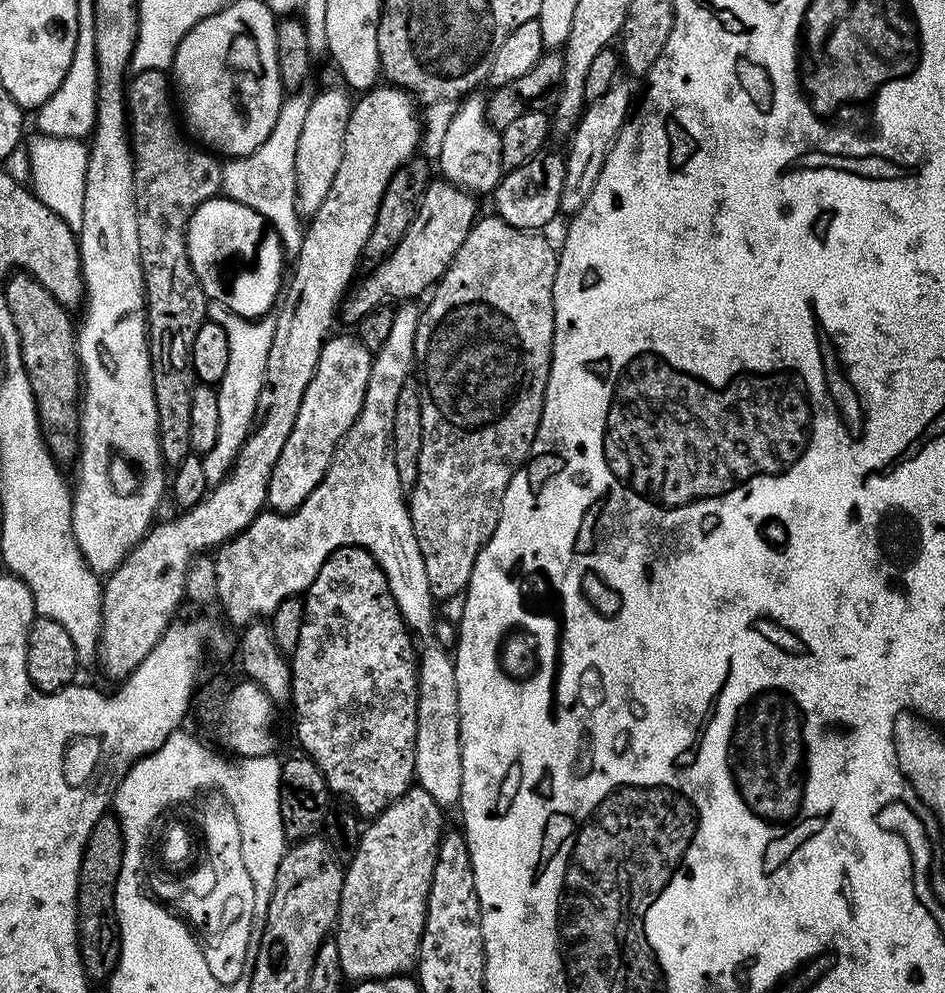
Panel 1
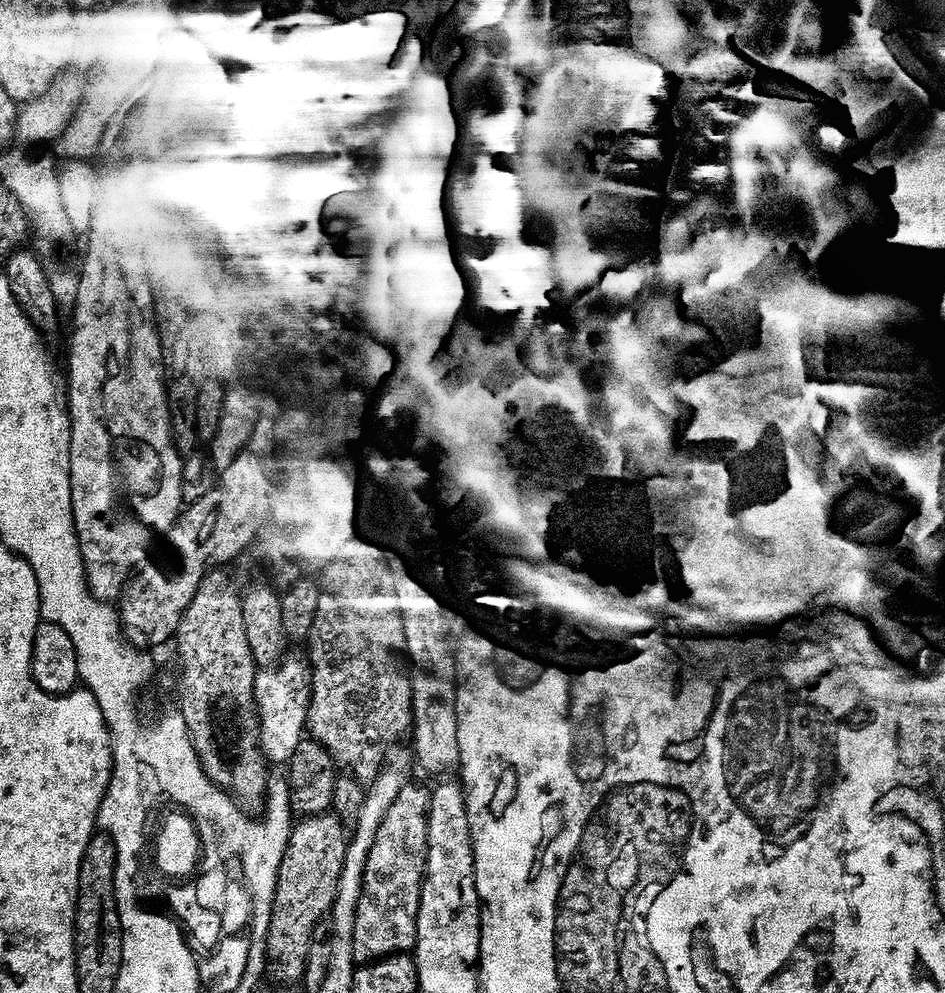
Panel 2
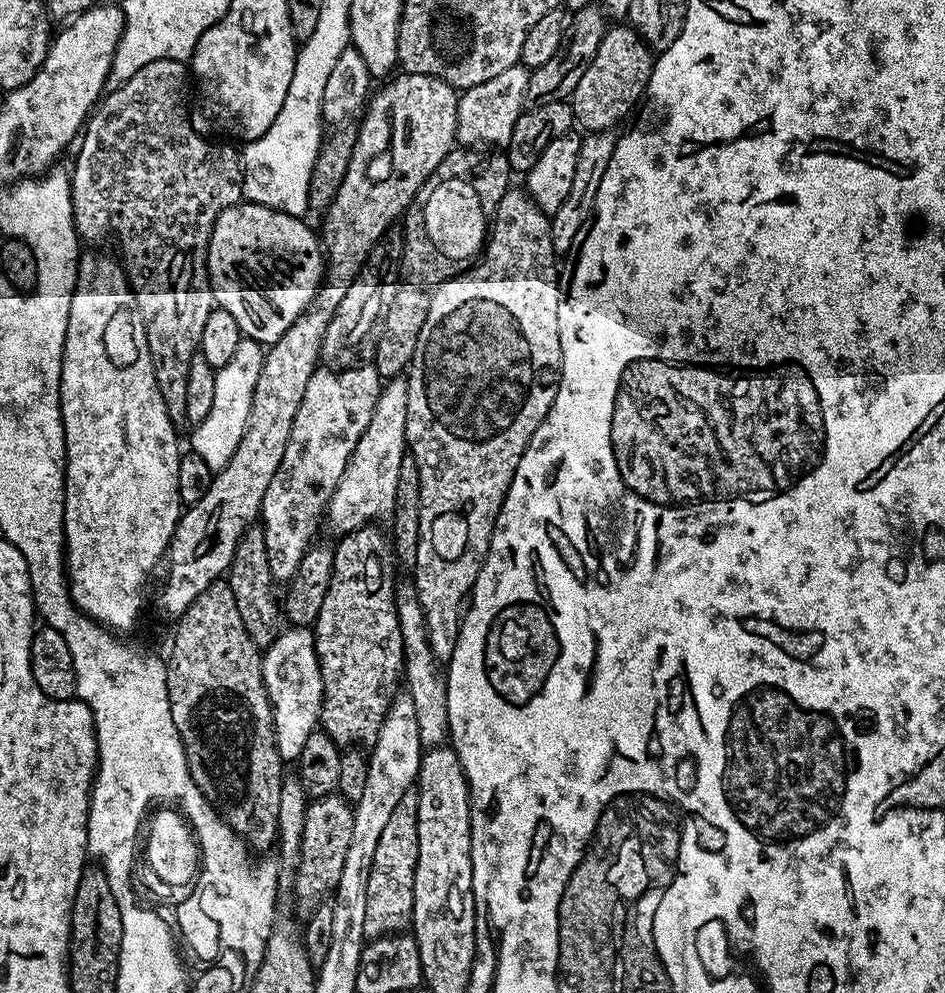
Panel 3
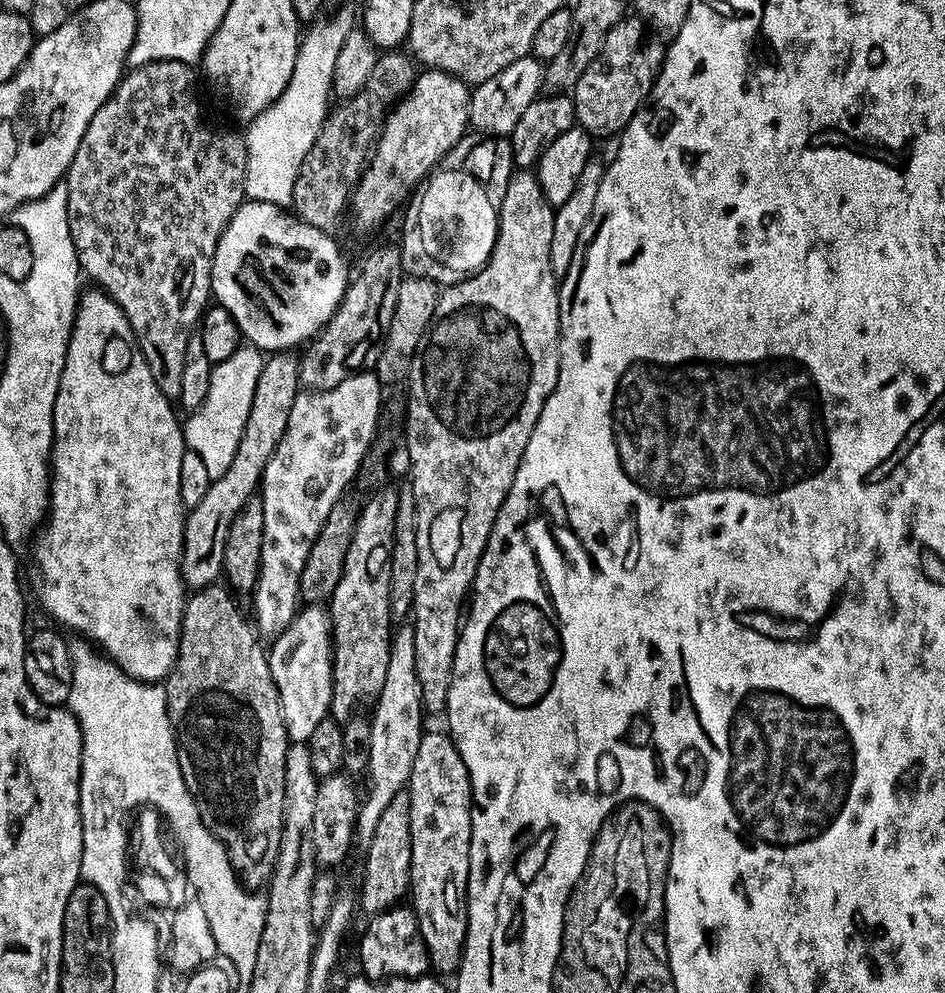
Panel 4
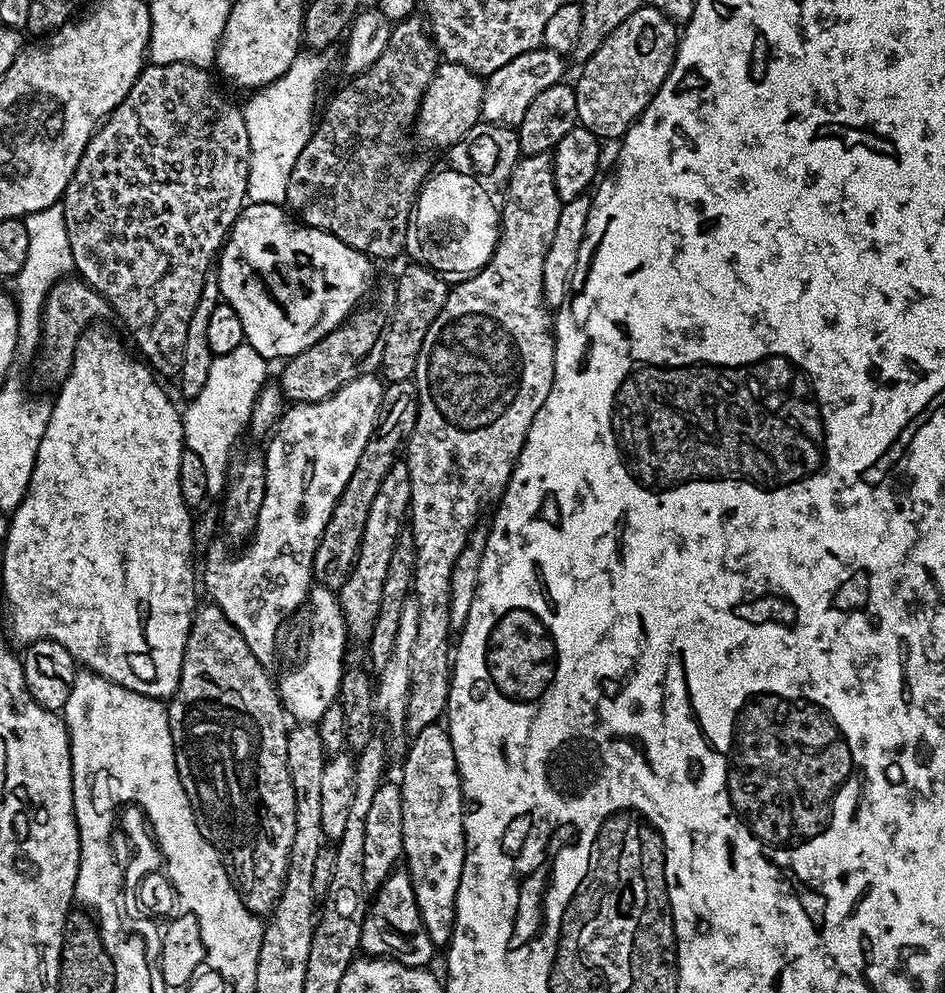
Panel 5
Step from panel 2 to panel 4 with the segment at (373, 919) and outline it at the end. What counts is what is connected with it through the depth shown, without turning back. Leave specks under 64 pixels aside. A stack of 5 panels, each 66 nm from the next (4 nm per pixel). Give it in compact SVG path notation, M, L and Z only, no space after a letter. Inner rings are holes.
M407 791L394 794L394 798L383 811L382 818L378 818L378 830L374 830L366 848L368 857L364 860L364 881L360 884L360 890L358 889L358 904L368 914L385 912L410 888L410 798Z

